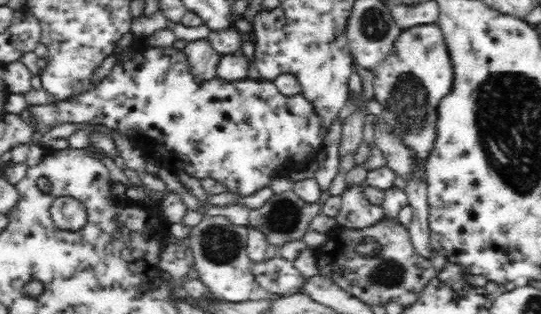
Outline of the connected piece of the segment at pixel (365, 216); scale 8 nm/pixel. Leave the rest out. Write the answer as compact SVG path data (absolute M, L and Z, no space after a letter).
M363 180L346 183L340 194L340 208L334 217L337 226L354 230L374 224L375 220L384 217L382 207L372 204L366 197L366 187Z

